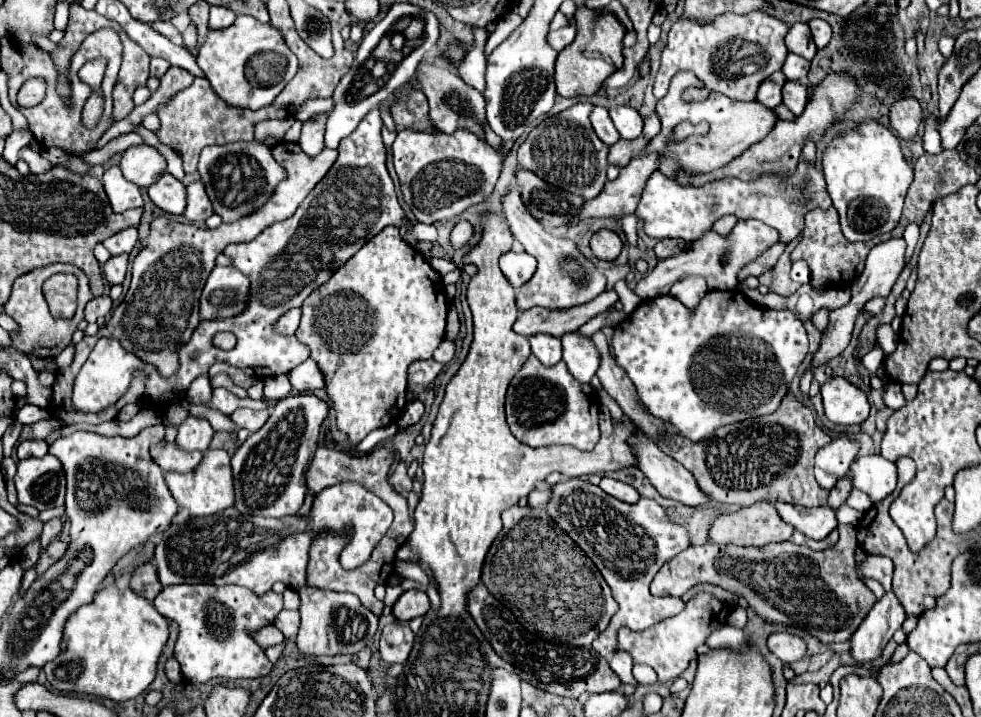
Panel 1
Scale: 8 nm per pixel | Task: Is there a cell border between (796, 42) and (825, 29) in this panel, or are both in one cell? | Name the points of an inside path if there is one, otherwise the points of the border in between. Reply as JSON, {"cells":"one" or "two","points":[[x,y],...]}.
{"cells":"two","points":[[807,24],[809,25],[811,36],[813,37],[813,40],[815,41],[815,44],[817,45],[818,49]]}

